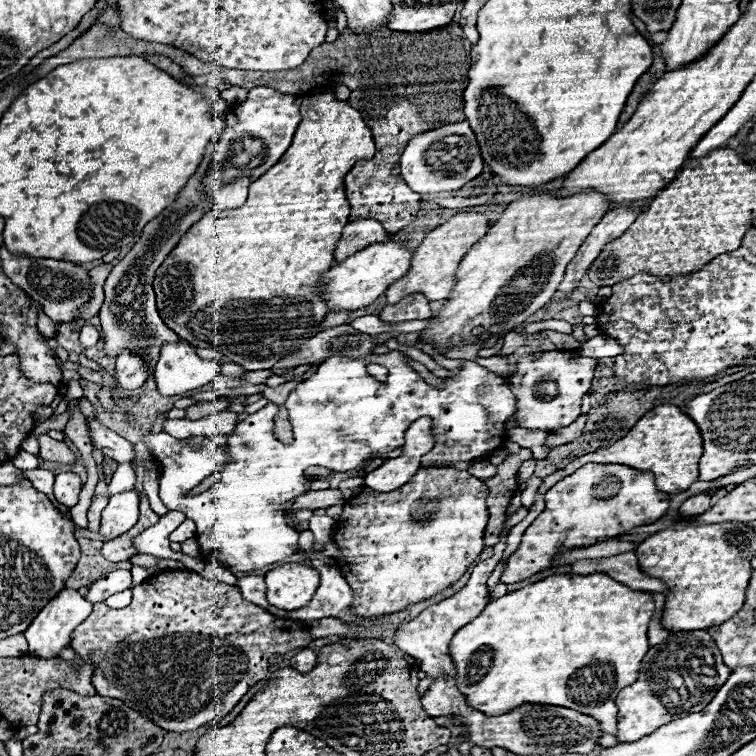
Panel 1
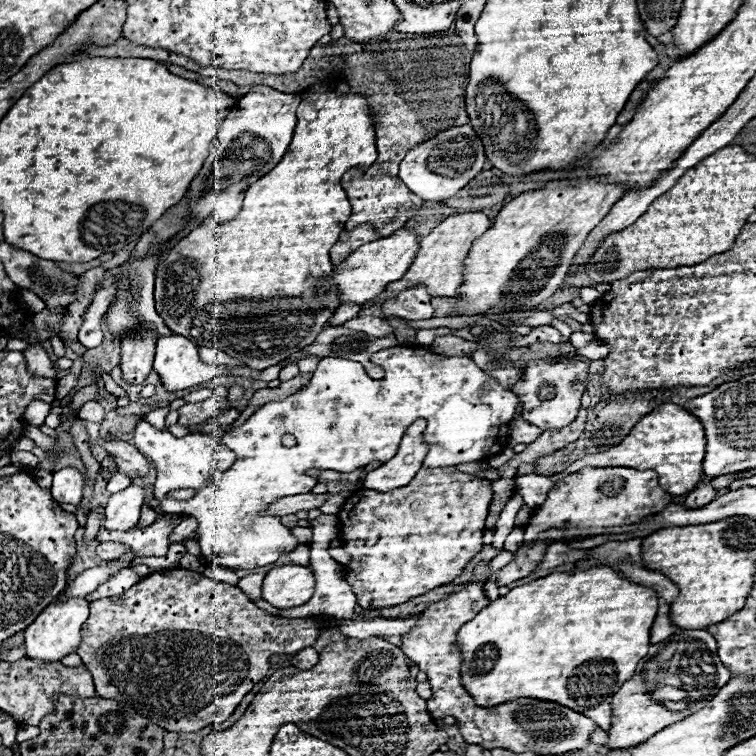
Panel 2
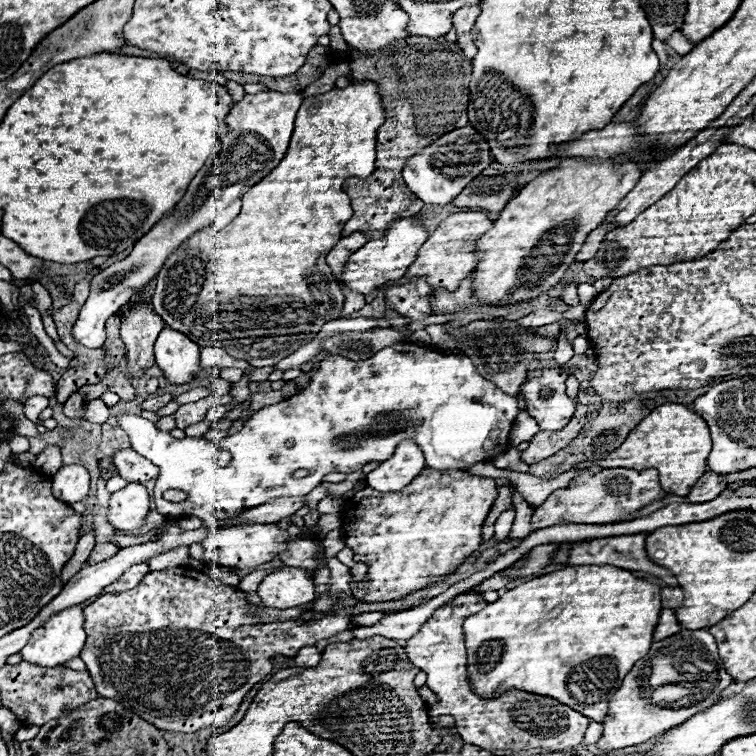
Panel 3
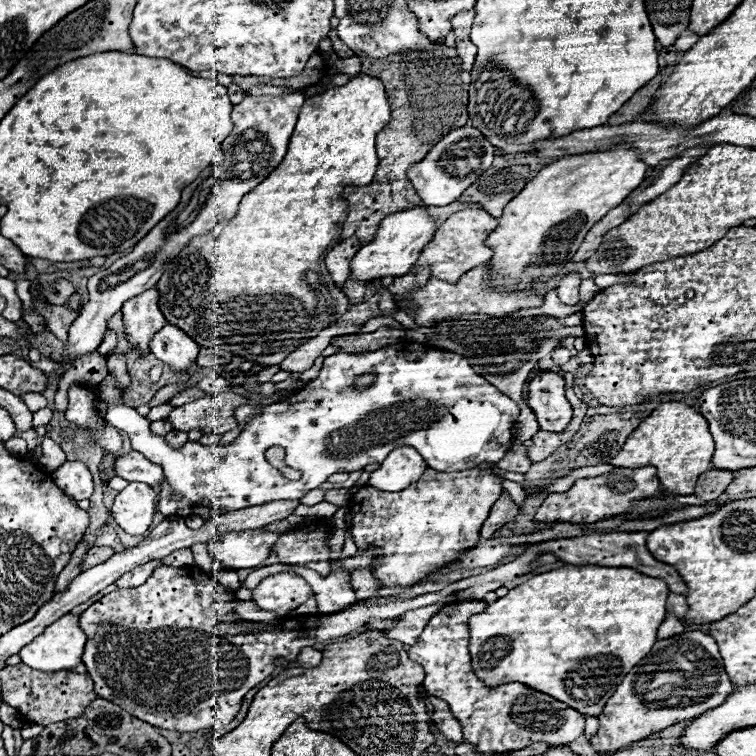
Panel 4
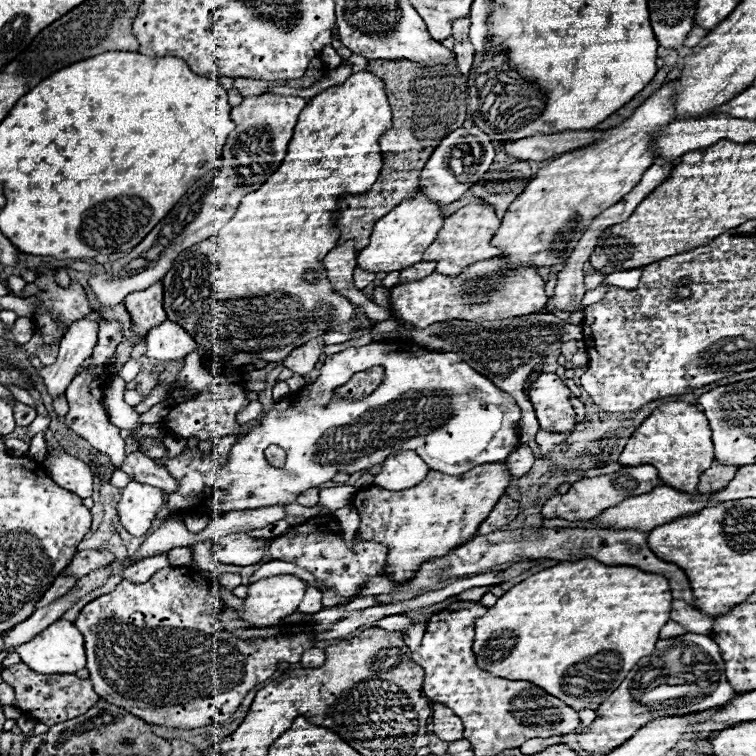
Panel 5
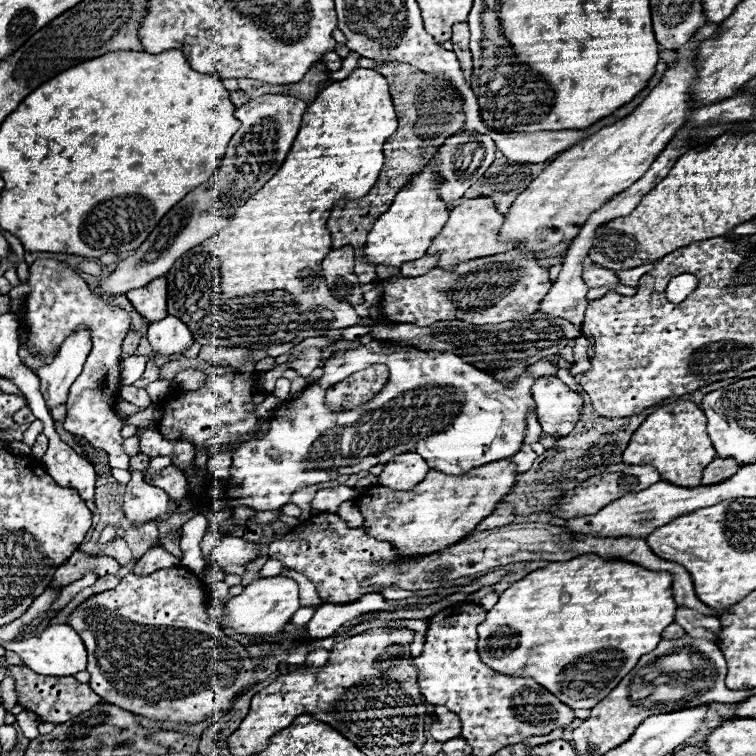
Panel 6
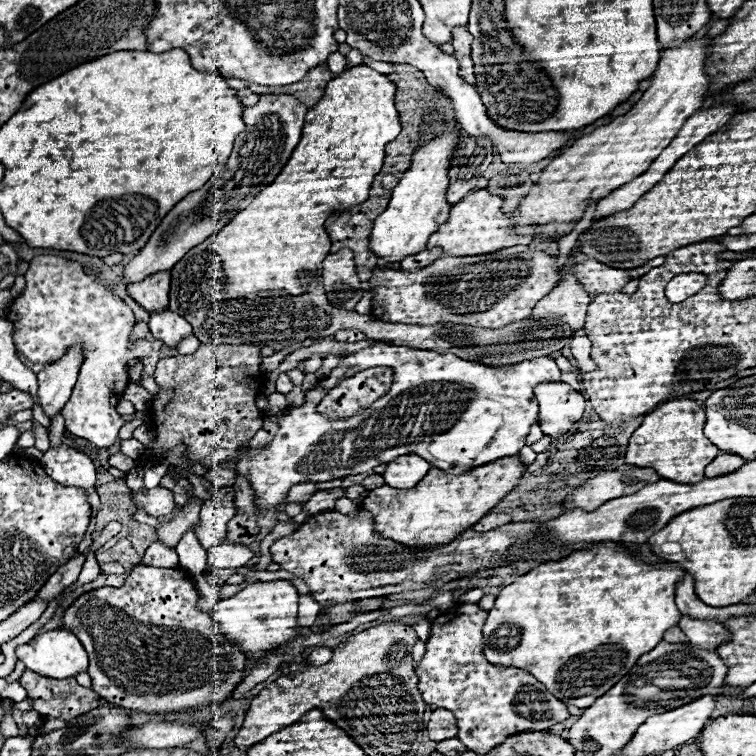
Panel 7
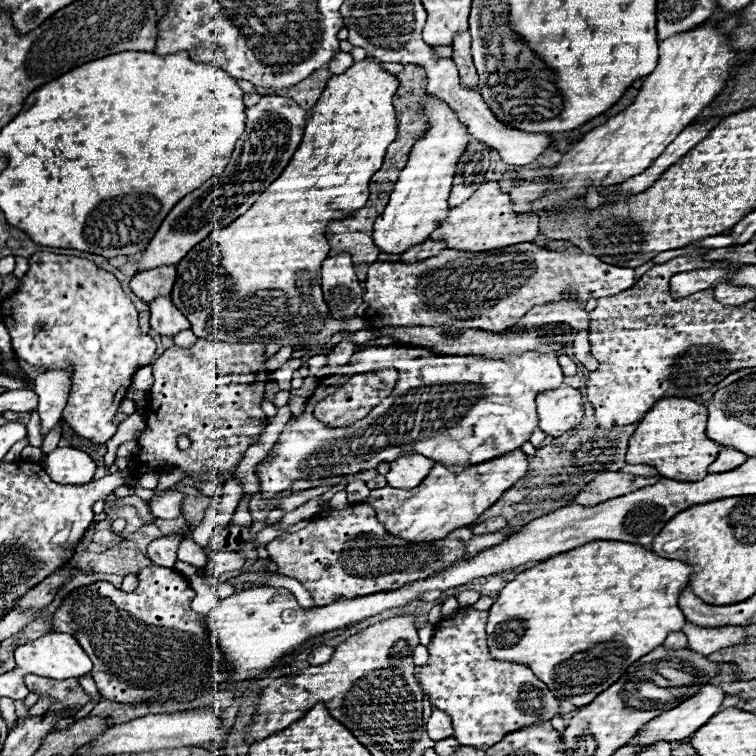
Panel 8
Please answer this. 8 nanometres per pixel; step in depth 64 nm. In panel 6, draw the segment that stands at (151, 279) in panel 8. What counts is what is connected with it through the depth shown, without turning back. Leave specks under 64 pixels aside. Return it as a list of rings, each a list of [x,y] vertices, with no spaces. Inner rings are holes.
[[[154,278],[142,288],[132,288],[126,292],[128,300],[134,308],[148,320],[154,322],[156,318],[164,318],[166,312],[166,278]]]

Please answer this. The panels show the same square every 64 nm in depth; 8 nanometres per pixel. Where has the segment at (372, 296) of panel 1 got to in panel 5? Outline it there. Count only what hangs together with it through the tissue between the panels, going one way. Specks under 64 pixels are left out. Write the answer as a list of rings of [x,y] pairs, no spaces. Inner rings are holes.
[[[418,190],[412,198],[402,200],[394,210],[382,216],[370,234],[368,246],[358,254],[358,266],[368,272],[396,272],[404,270],[404,266],[412,266],[412,262],[420,262],[424,250],[436,240],[436,234],[444,226],[442,206],[432,202],[422,190]]]

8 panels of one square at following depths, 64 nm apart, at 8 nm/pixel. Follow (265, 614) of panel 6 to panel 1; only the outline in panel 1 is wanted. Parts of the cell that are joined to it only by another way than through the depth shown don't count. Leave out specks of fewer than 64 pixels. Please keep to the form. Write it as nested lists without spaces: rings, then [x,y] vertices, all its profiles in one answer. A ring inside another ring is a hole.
[[[282,564],[266,574],[266,598],[280,610],[302,608],[312,600],[320,576],[306,564]]]

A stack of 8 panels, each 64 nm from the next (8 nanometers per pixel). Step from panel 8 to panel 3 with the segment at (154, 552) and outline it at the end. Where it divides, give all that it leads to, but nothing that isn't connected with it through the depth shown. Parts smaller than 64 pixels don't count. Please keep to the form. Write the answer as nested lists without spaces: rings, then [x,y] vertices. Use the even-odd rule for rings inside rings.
[[[140,564],[140,566],[132,566],[132,570],[126,570],[116,582],[112,582],[110,586],[106,586],[102,590],[102,594],[112,594],[112,592],[120,592],[120,590],[132,590],[134,586],[138,586],[142,582],[142,578],[150,572],[148,564]]]

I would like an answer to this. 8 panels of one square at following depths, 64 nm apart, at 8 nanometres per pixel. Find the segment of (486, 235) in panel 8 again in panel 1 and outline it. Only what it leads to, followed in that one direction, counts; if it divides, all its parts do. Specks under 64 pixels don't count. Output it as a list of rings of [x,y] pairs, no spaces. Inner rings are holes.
[[[460,212],[460,214],[454,214],[452,218],[448,218],[448,222],[444,222],[442,226],[430,230],[428,236],[422,240],[422,244],[414,250],[412,266],[410,266],[408,274],[404,274],[404,278],[400,278],[392,286],[388,286],[388,290],[386,290],[388,304],[396,304],[400,298],[404,298],[404,294],[412,294],[416,290],[426,294],[426,298],[430,302],[450,298],[452,286],[456,284],[456,270],[458,270],[460,260],[474,246],[474,242],[480,240],[488,232],[488,226],[490,224],[484,214]]]

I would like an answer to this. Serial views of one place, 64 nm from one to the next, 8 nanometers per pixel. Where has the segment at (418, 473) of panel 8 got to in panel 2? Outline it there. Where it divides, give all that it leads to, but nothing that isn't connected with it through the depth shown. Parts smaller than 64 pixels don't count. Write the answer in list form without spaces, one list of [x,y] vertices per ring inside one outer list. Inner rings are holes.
[[[416,420],[406,430],[406,436],[402,438],[396,456],[384,462],[380,468],[368,472],[364,486],[378,492],[390,492],[406,486],[422,468],[422,462],[428,452],[422,440],[422,432],[424,432],[424,420]]]

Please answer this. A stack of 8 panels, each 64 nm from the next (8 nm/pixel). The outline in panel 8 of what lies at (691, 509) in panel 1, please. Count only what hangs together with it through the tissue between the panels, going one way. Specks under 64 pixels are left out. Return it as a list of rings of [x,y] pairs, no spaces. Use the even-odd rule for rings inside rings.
[[[724,446],[722,452],[718,454],[718,458],[710,464],[708,472],[724,472],[724,470],[732,470],[732,468],[740,466],[740,462],[744,462],[744,458],[748,458],[748,456],[742,454],[740,450],[730,448],[730,446]]]

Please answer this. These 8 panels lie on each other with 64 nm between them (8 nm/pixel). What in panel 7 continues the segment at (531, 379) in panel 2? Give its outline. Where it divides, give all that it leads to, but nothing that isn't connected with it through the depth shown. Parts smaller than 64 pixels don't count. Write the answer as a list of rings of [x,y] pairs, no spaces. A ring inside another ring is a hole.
[[[544,382],[536,386],[534,396],[540,404],[538,424],[546,436],[560,438],[584,414],[584,396],[564,382]]]

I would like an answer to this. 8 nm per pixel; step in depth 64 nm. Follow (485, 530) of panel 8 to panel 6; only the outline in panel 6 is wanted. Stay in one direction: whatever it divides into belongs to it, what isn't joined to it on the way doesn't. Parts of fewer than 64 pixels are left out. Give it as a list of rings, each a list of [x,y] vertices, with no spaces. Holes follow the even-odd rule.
[[[500,504],[490,516],[486,516],[486,518],[476,526],[476,530],[492,530],[492,528],[496,528],[496,526],[506,526],[508,522],[514,522],[514,512],[512,512],[512,510],[514,510],[512,506]]]

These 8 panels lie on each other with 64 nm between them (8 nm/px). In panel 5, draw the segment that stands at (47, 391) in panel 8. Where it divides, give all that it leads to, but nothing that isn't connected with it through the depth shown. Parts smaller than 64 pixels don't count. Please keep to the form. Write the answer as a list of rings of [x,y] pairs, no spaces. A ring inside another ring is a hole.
[[[92,314],[90,318],[82,318],[68,328],[68,334],[64,334],[60,340],[60,352],[54,364],[40,366],[37,358],[32,359],[31,364],[44,380],[44,386],[52,400],[64,396],[68,384],[78,374],[84,360],[92,356],[96,344],[96,318],[98,316]]]

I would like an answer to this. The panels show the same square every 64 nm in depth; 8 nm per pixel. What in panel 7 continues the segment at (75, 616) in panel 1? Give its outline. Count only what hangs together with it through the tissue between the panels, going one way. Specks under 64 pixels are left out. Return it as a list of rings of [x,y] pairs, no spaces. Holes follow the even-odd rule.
[[[62,628],[34,636],[28,644],[16,648],[16,656],[26,670],[42,672],[40,662],[52,662],[52,678],[64,680],[88,670],[88,654],[80,640]]]

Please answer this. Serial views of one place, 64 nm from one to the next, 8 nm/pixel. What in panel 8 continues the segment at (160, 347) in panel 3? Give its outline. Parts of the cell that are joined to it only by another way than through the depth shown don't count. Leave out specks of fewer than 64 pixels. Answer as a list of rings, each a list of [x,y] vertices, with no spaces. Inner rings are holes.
[[[158,296],[150,302],[150,326],[160,336],[174,336],[180,330],[190,328],[190,322],[172,304],[170,296]]]

